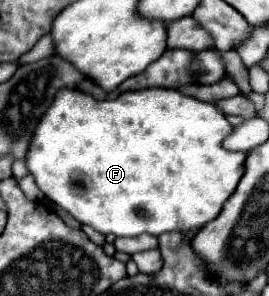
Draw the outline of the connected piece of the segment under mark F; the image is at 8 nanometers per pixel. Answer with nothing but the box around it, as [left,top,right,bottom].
[27,88,247,234]

